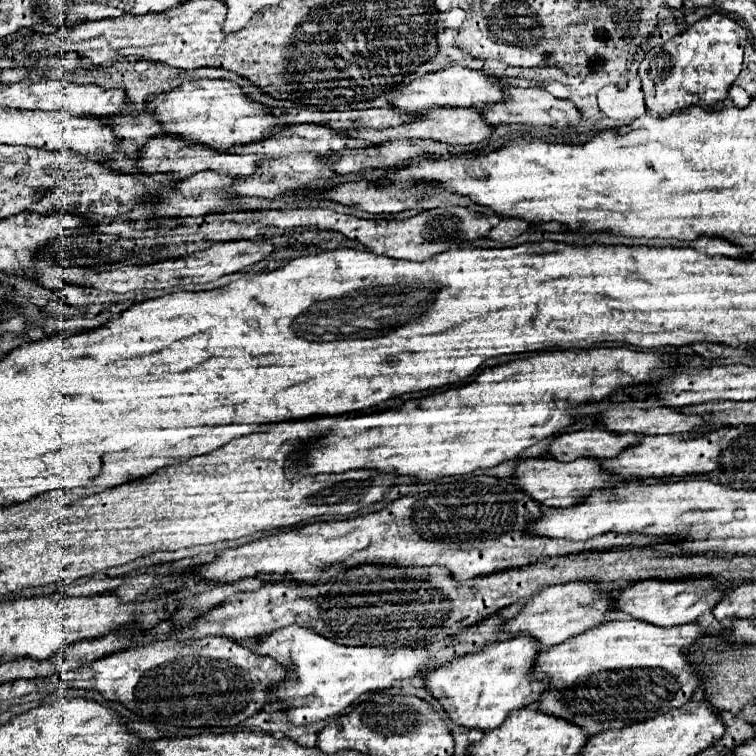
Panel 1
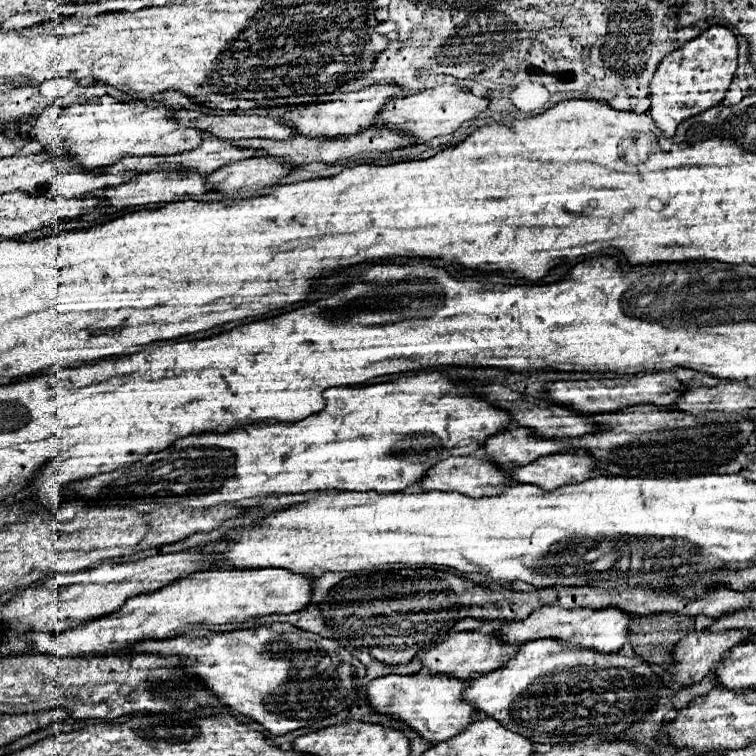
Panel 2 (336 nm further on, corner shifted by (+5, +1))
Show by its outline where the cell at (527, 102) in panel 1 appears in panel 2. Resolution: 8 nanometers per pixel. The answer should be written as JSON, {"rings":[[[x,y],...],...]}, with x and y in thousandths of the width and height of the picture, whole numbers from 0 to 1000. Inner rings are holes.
{"rings":[[[583,112],[549,126],[522,131],[520,136],[515,136],[515,142],[509,142],[509,147],[504,147],[496,165],[515,165],[517,171],[544,176],[557,189],[565,189],[573,181],[583,181],[583,179],[594,179],[597,173],[604,173],[615,160],[628,157],[644,142],[647,142],[644,128],[631,128],[620,118],[612,118],[607,112]]]}

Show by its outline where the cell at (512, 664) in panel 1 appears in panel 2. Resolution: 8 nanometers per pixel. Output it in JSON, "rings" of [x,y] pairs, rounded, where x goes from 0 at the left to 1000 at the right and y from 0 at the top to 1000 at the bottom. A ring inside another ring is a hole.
{"rings":[[[549,890],[549,893],[509,893],[493,898],[485,906],[485,919],[491,935],[504,943],[512,943],[522,951],[533,951],[541,962],[546,962],[557,975],[570,983],[591,980],[618,959],[631,951],[631,938],[626,930],[612,925],[612,914],[620,911],[623,898],[607,898],[599,893],[567,893],[567,890]]]}

